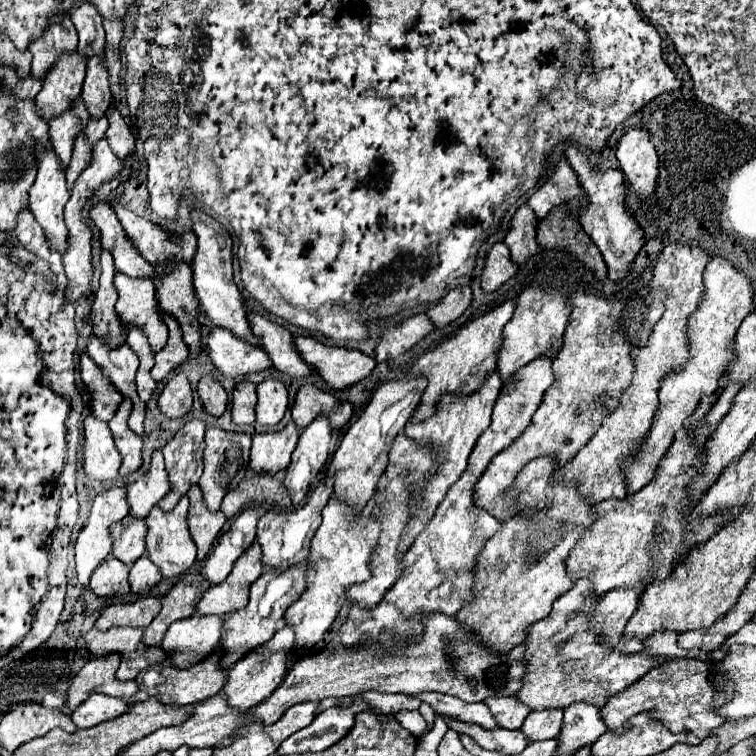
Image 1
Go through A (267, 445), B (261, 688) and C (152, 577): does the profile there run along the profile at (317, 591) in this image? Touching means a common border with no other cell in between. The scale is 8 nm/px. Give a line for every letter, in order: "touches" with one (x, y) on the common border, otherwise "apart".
A: apart
B: touches (293, 641)
C: apart

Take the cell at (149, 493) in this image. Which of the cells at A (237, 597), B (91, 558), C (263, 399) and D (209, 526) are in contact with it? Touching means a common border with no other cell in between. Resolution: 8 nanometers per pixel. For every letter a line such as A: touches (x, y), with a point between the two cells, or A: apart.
A: apart
B: touches (126, 501)
C: apart
D: apart

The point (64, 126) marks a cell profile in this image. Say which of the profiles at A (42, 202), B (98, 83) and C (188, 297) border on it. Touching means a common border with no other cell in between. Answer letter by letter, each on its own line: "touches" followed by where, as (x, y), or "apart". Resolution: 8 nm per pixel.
A: touches (57, 157)
B: touches (86, 108)
C: apart

